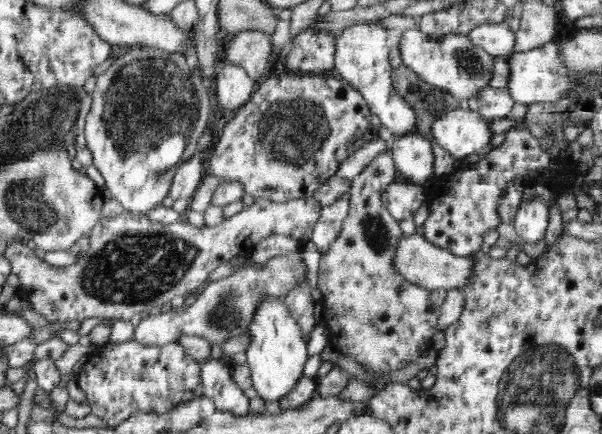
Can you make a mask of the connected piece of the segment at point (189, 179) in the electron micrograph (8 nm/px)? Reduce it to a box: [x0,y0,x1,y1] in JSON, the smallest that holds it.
[170,154,206,201]

